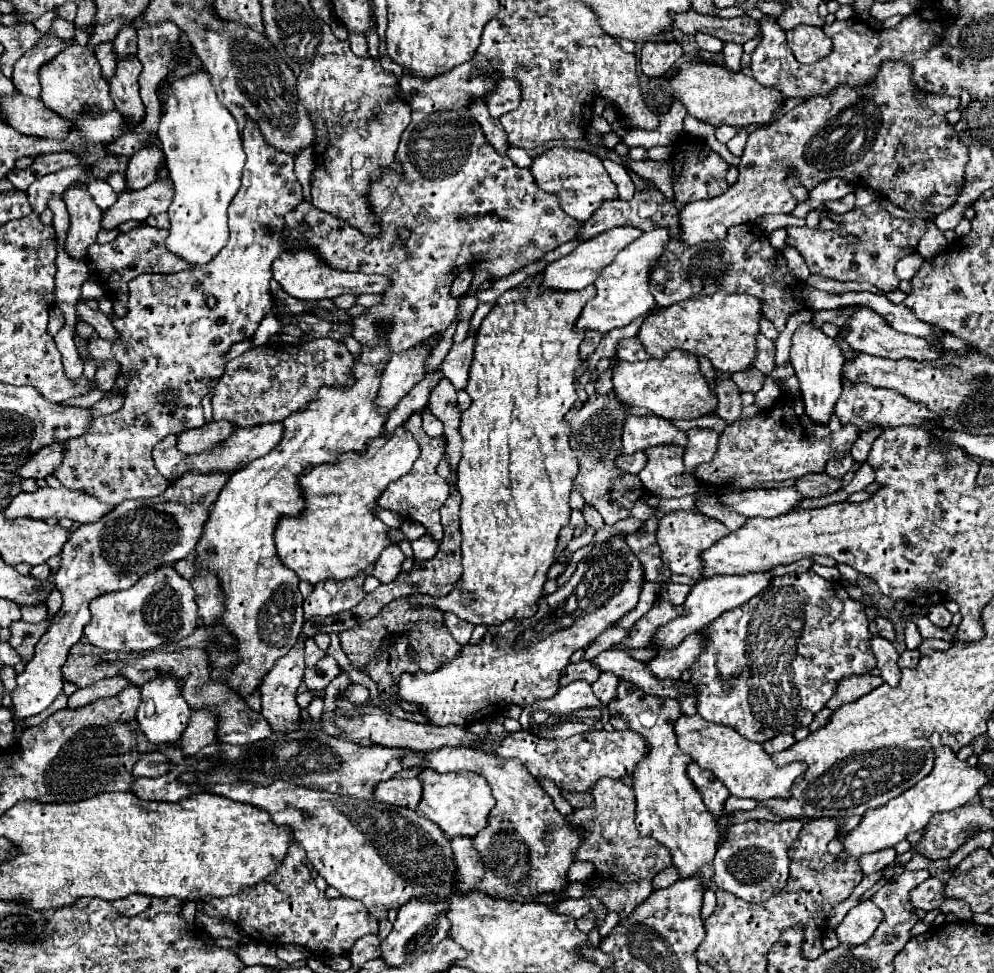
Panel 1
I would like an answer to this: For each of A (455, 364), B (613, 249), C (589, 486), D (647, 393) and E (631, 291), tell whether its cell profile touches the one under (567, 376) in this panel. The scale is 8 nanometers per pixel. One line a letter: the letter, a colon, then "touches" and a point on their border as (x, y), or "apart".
A: touches (470, 362)
B: touches (562, 289)
C: touches (574, 455)
D: apart
E: touches (582, 310)

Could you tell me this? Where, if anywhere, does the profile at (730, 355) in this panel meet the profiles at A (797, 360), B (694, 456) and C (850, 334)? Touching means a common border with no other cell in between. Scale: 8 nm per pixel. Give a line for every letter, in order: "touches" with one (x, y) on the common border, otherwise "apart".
A: apart
B: apart
C: apart

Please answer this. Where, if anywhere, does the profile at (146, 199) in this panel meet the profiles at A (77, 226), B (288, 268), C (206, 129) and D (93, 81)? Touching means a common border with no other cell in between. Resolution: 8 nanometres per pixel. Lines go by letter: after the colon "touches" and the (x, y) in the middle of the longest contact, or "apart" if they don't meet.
A: touches (102, 219)
B: apart
C: touches (174, 192)
D: apart

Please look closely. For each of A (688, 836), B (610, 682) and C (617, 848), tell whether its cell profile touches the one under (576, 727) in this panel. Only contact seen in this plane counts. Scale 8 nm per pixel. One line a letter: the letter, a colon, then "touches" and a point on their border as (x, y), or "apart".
A: touches (608, 712)
B: touches (597, 696)
C: apart

